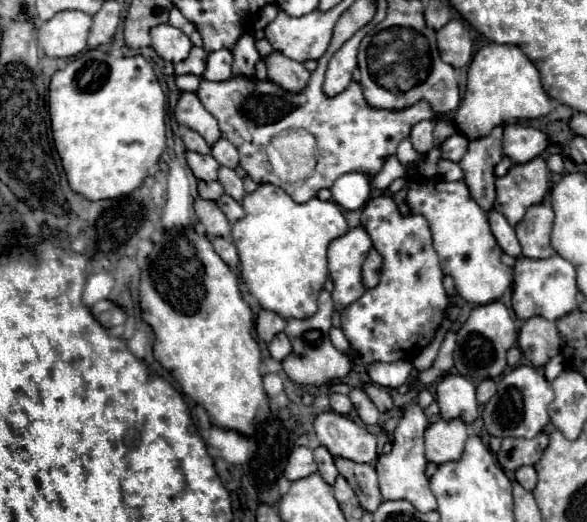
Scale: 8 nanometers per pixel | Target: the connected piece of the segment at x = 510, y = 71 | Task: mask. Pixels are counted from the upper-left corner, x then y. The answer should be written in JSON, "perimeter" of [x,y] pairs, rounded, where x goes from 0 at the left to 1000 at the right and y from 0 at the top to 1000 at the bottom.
{"perimeter":[[[833,82],[819,90],[796,136],[796,174],[775,213],[772,236],[796,266],[830,262],[847,239],[874,236],[881,228],[911,228],[939,213],[939,190],[922,167],[915,128],[877,86]]]}

